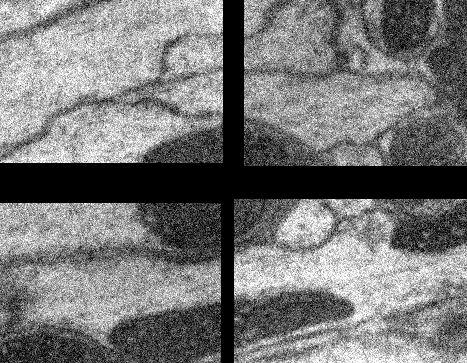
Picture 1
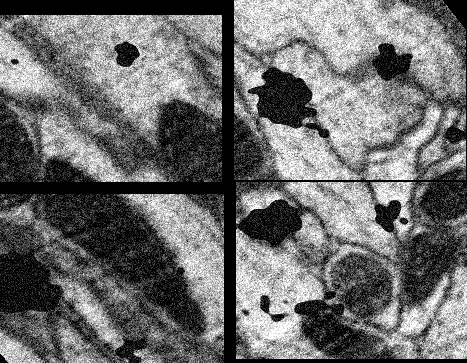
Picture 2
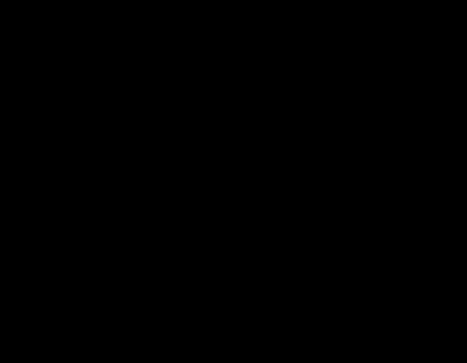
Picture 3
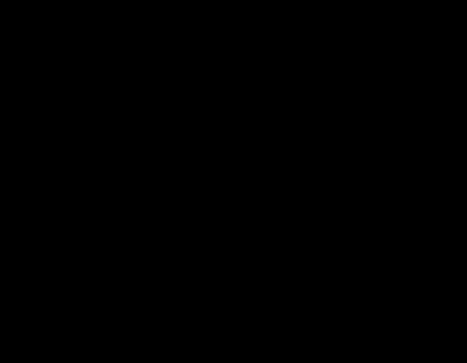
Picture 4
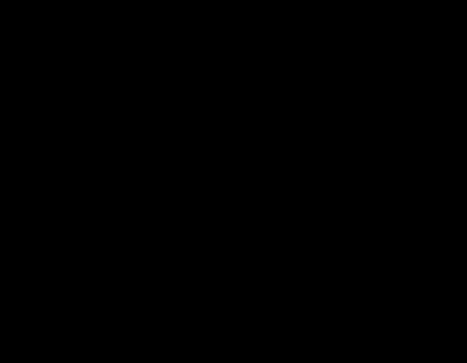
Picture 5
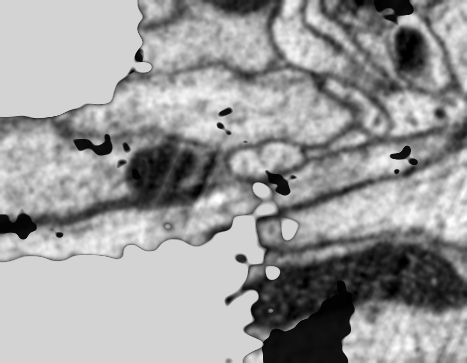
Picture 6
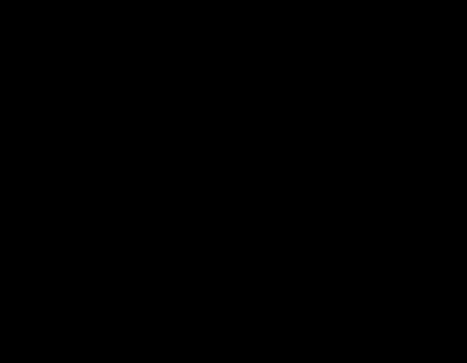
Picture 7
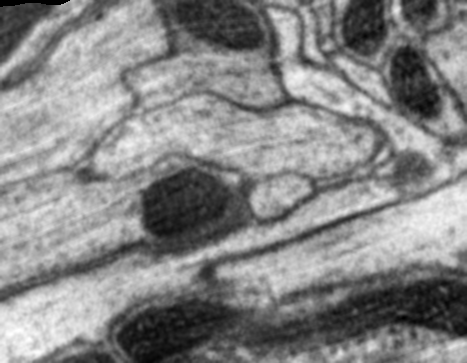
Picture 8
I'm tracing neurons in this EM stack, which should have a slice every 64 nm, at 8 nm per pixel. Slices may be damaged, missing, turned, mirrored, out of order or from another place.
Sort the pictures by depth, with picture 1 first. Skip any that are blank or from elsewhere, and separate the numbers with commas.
1, 2, 8, 6

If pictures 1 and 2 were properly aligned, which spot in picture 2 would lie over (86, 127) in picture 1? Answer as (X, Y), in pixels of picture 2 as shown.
(163, 45)

